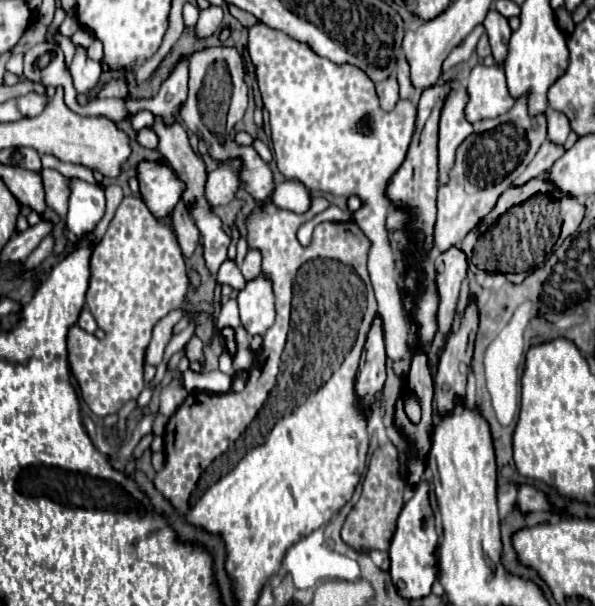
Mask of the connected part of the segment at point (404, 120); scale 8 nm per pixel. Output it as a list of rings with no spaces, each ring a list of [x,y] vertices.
[[[266,24],[250,28],[248,50],[256,64],[264,106],[270,112],[272,148],[278,170],[290,180],[300,180],[312,192],[356,194],[362,198],[364,206],[356,212],[354,222],[372,240],[368,272],[382,318],[386,354],[392,358],[396,374],[404,378],[404,372],[408,372],[408,360],[404,360],[408,356],[408,320],[404,320],[404,308],[400,308],[400,272],[396,270],[390,234],[384,226],[390,210],[390,200],[384,192],[408,152],[416,122],[416,104],[400,100],[392,112],[384,112],[372,80],[360,68],[352,68],[350,64],[336,66],[316,56],[306,44]]]

